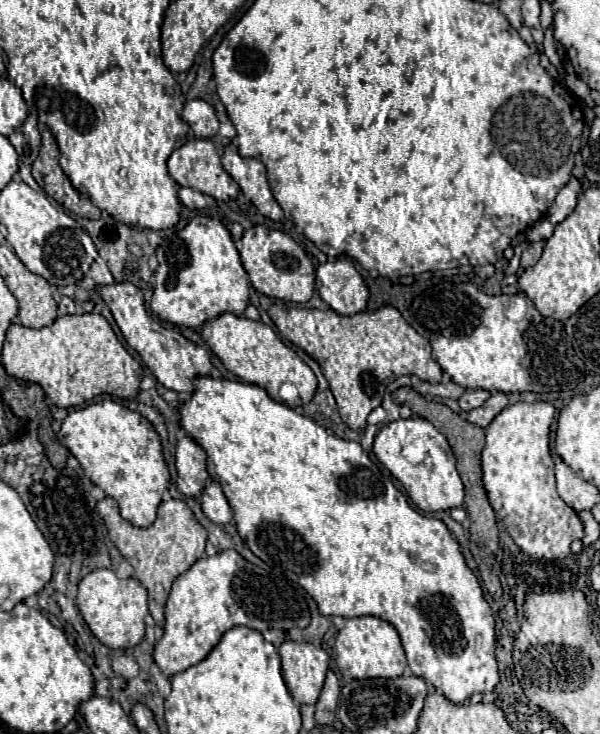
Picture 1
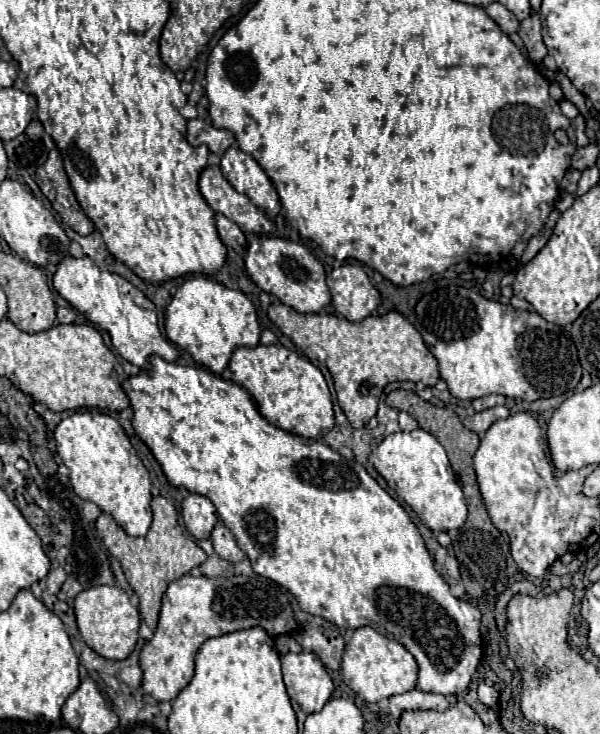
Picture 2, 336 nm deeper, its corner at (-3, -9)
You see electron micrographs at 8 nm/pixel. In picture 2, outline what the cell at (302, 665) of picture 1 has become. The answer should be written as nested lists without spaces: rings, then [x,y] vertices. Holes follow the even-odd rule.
[[[312,652],[282,656],[282,674],[290,698],[296,700],[306,714],[320,712],[332,696],[332,678]]]

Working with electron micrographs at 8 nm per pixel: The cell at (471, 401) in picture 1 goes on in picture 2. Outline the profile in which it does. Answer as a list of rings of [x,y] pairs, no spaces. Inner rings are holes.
[[[490,394],[490,396],[484,396],[484,398],[478,398],[478,400],[472,400],[472,406],[476,412],[482,412],[482,410],[488,410],[492,406],[500,406],[504,404],[506,398],[504,396],[496,396],[496,394]]]

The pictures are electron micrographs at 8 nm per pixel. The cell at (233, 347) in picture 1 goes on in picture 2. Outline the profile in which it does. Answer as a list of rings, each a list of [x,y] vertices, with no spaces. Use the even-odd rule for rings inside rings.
[[[280,344],[236,348],[230,360],[232,380],[248,390],[260,414],[274,426],[302,438],[318,440],[334,428],[332,396],[322,372],[302,354]]]

